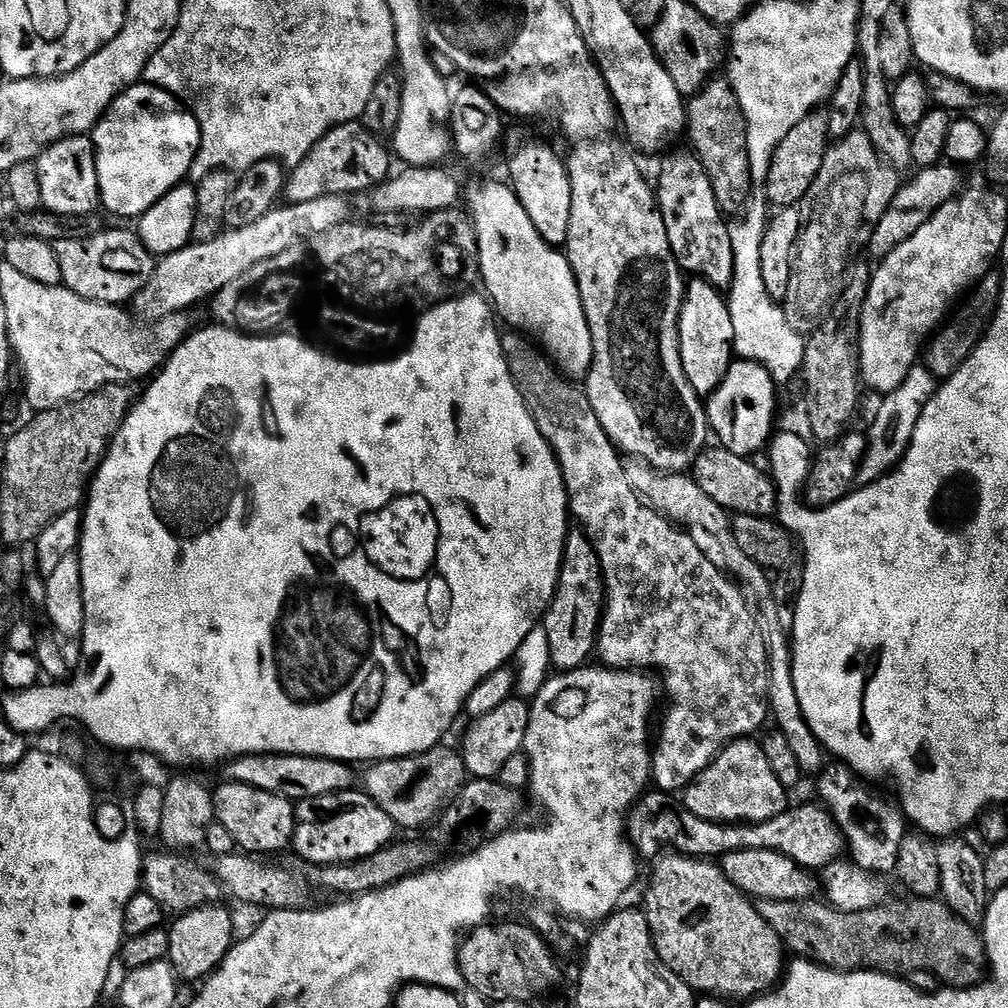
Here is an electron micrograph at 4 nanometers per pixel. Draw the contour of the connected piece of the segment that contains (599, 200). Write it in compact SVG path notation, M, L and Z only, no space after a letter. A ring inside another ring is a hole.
M589 138L577 143L573 147L576 149L569 156L566 156L570 186L572 187L570 234L566 245L566 255L570 266L574 270L574 278L578 282L578 290L582 298L582 310L586 310L586 322L590 326L590 338L594 346L594 358L586 377L588 401L590 406L594 406L594 414L598 414L598 422L602 422L602 430L606 430L606 434L612 439L612 443L616 445L621 453L638 460L644 460L650 466L654 466L663 472L687 473L692 465L696 463L696 457L704 451L709 443L710 429L708 427L708 413L705 401L696 393L694 386L690 386L690 382L686 378L686 370L682 370L680 311L684 305L686 276L678 261L672 257L670 238L666 238L666 222L660 213L659 204L656 203L656 193L649 177L647 180L640 173L639 166L632 161L633 153L623 143L620 145L618 141L612 139Z

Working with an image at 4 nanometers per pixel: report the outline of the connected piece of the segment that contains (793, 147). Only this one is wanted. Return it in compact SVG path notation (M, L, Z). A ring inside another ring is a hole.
M814 110L782 138L782 142L776 148L774 162L770 166L770 174L764 189L768 195L768 204L775 206L777 209L791 208L799 205L804 196L814 186L814 178L818 170L822 170L822 162L826 158L830 147L830 118L827 111Z

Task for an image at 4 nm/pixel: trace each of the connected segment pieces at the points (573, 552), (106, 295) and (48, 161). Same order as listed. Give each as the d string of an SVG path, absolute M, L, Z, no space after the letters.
M576 526L564 539L564 557L560 563L560 577L556 593L544 614L542 627L550 642L552 668L557 673L583 668L593 659L600 639L600 619L604 617L604 571L598 554L584 529Z
M120 228L113 232L101 230L86 238L57 240L54 247L58 254L58 266L62 266L63 287L99 304L124 306L135 301L156 269L157 257L146 250L135 231L123 232Z
M91 135L62 138L37 156L34 163L38 170L38 183L42 185L42 205L47 211L56 216L90 216L101 211L96 147L92 144Z

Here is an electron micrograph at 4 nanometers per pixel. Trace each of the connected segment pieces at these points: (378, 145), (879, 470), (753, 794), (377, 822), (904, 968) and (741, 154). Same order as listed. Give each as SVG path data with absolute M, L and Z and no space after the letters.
M363 123L340 124L331 128L324 137L306 154L306 158L291 169L284 186L283 199L289 204L314 202L323 196L351 197L351 192L371 193L383 184L393 171L390 148L377 133L365 128Z
M917 366L910 374L906 374L906 382L898 386L898 390L887 393L872 420L872 429L867 429L868 449L864 455L864 465L860 467L861 485L872 484L875 480L881 480L889 472L895 469L896 465L904 459L906 450L912 441L914 426L918 426L918 418L922 418L922 410L930 402L930 398L938 387L936 377L927 366Z
M745 738L735 740L717 754L716 761L688 785L682 803L703 820L718 820L725 824L757 824L786 811L790 807L788 796L789 789L784 788L778 780L778 774L774 774L764 753L763 743Z
M349 790L326 794L322 798L310 798L296 804L296 829L292 835L291 847L304 860L309 860L309 865L323 866L326 864L349 864L352 860L361 860L370 854L378 854L386 845L393 843L397 835L398 825L392 821L390 814L378 806L368 793L363 790Z
M907 898L885 902L861 912L843 912L819 899L774 902L761 900L758 907L762 918L780 936L789 953L805 960L812 960L835 972L883 972L886 976L907 978L914 970L930 970L938 974L941 985L952 990L975 988L985 979L988 968L988 954L984 950L984 937L977 925L968 924L961 916L954 914L940 898Z
M713 78L701 88L698 95L687 101L686 140L689 140L691 151L702 162L706 170L706 178L710 178L710 186L714 186L714 194L721 212L739 214L744 210L744 204L752 195L752 175L750 174L750 154L746 146L746 118L742 114L742 106L734 94L731 84L724 78Z

